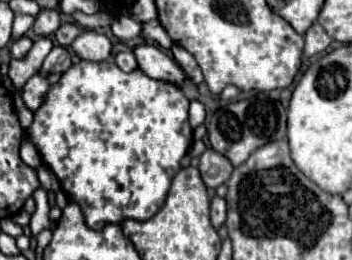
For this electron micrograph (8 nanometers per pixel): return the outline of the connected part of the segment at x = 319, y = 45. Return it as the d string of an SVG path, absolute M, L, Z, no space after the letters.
M315 23L305 33L305 49L303 49L303 55L305 57L313 57L313 55L325 51L329 47L329 43L331 43L331 37L325 33L325 29L319 23Z

